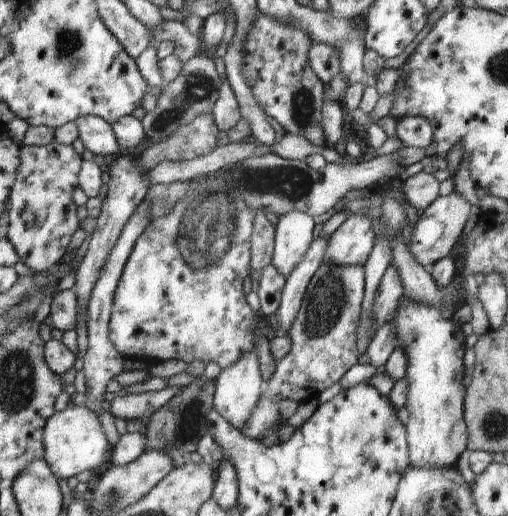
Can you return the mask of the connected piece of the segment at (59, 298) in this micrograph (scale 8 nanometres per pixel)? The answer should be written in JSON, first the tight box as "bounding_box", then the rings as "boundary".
{"bounding_box":[49,288,80,332],"boundary":[[[72,288],[52,295],[49,314],[53,328],[58,328],[62,332],[74,329],[79,312],[80,304],[77,301],[77,293]]]}

